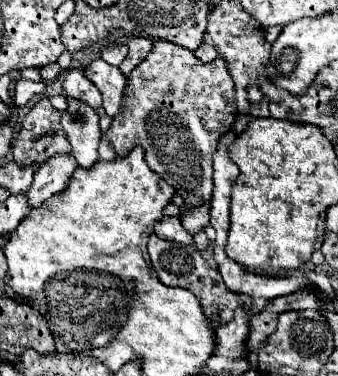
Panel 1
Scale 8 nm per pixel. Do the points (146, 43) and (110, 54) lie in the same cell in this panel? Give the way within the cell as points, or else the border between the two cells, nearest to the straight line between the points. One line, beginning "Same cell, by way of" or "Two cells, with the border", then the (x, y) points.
Two cells, with the border (119, 67), (120, 64), (122, 64), (122, 62), (126, 59), (126, 56), (128, 56), (129, 48), (127, 47), (126, 42)

